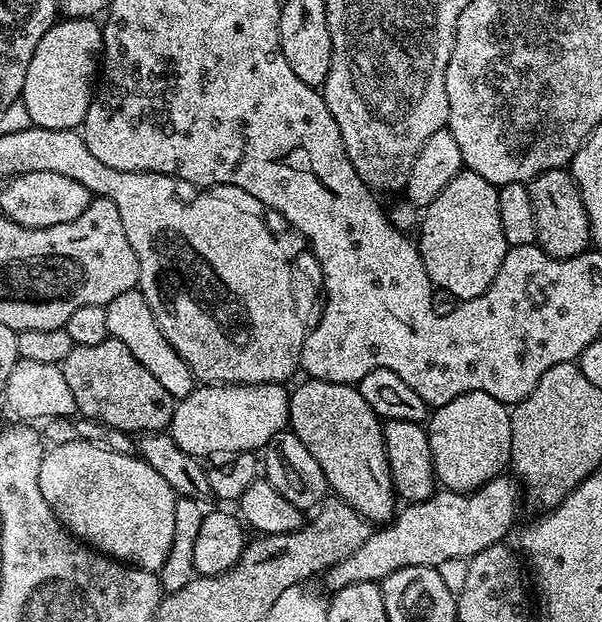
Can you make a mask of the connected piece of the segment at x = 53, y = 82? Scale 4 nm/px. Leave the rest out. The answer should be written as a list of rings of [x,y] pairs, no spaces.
[[[94,18],[58,20],[44,32],[40,44],[36,44],[36,52],[32,52],[32,64],[28,64],[20,99],[28,108],[33,125],[57,130],[81,127],[96,89],[101,52],[102,27]]]

